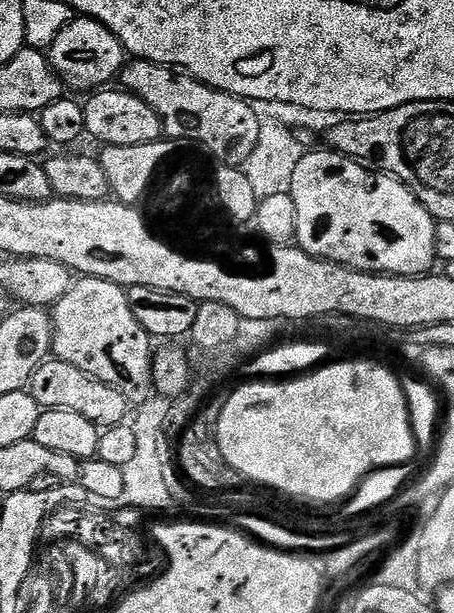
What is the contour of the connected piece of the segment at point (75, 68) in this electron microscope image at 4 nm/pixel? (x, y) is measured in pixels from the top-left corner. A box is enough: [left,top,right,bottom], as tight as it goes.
[49,16,125,92]

